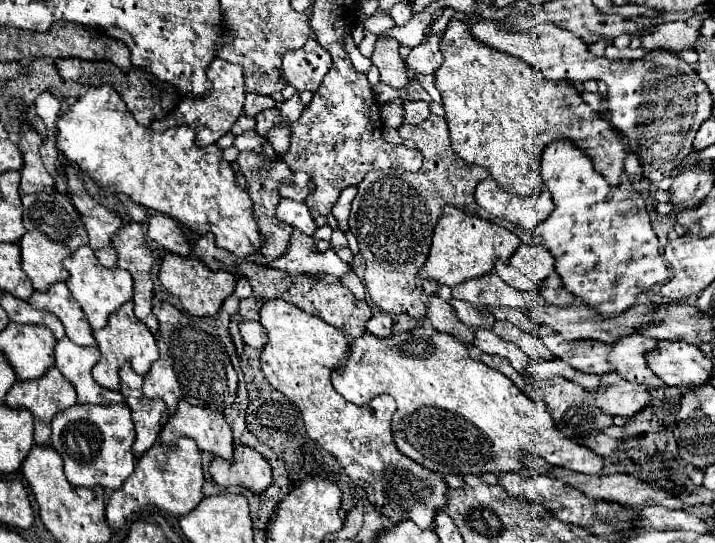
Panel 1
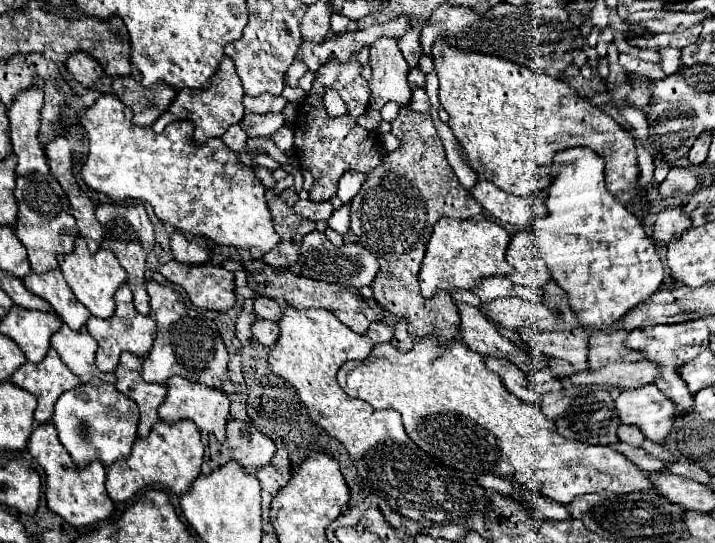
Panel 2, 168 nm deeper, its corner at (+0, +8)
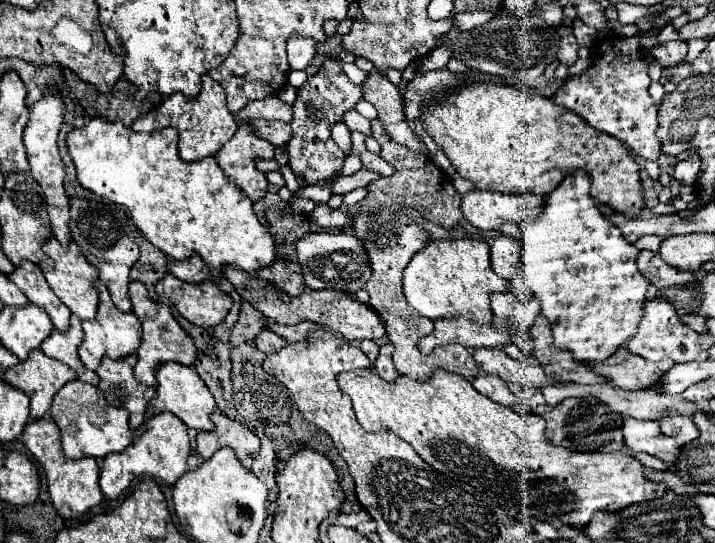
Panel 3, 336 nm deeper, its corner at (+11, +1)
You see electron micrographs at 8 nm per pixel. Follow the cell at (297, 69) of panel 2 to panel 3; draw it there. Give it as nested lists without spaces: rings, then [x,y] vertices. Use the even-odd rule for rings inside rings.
[[[292,37],[288,41],[288,65],[290,69],[306,69],[316,55],[316,43],[310,37]]]

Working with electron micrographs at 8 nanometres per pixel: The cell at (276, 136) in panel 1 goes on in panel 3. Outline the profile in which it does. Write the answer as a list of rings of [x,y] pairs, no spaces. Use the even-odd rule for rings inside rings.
[[[270,95],[260,101],[248,103],[244,109],[236,113],[238,119],[272,119],[272,121],[282,121],[290,123],[292,121],[292,107],[286,105],[278,95]]]

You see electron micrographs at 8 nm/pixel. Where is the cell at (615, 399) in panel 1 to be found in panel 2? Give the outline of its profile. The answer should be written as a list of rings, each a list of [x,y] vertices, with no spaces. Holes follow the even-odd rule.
[[[655,384],[619,392],[615,408],[623,424],[641,428],[645,438],[653,442],[663,442],[667,438],[675,416],[673,402]]]

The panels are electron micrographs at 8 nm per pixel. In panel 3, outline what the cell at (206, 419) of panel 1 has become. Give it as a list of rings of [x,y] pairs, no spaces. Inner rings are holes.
[[[168,361],[164,365],[160,365],[158,373],[158,387],[156,387],[156,397],[152,399],[152,403],[148,405],[148,413],[156,415],[162,411],[172,411],[176,417],[180,417],[188,427],[194,427],[198,431],[212,431],[214,423],[210,421],[210,413],[214,411],[216,403],[212,393],[208,391],[208,387],[204,385],[204,381],[198,377],[198,373],[194,371],[194,367],[182,365],[182,363],[174,363]]]

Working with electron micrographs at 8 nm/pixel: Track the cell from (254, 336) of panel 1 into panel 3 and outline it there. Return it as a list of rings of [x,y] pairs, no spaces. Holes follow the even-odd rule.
[[[264,329],[258,337],[256,337],[256,347],[262,351],[262,353],[266,353],[266,355],[270,355],[270,353],[274,353],[274,351],[280,351],[288,341],[284,339],[284,337],[278,337],[276,333],[272,333],[270,329]]]

